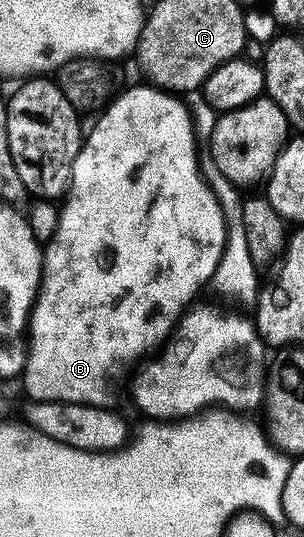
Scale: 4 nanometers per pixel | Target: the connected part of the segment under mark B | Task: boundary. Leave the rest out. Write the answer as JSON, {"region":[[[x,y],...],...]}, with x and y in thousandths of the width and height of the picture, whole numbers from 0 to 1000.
{"region":[[[510,160],[484,162],[421,164],[408,173],[395,171],[313,218],[316,240],[293,253],[286,248],[273,255],[263,281],[240,296],[234,343],[204,372],[191,428],[141,464],[145,505],[132,518],[132,542],[118,547],[118,562],[105,570],[105,587],[86,613],[89,663],[72,709],[79,708],[82,726],[95,730],[89,736],[109,745],[270,750],[316,760],[365,762],[382,745],[382,706],[431,678],[457,680],[477,665],[510,657],[563,628],[595,588],[622,579],[635,564],[628,559],[655,547],[668,529],[674,534],[694,523],[704,503],[730,480],[730,466],[743,451],[737,400],[724,378],[704,369],[691,346],[671,337],[671,328],[658,320],[645,240],[632,236],[632,216],[618,210],[618,196],[589,177]]]}

